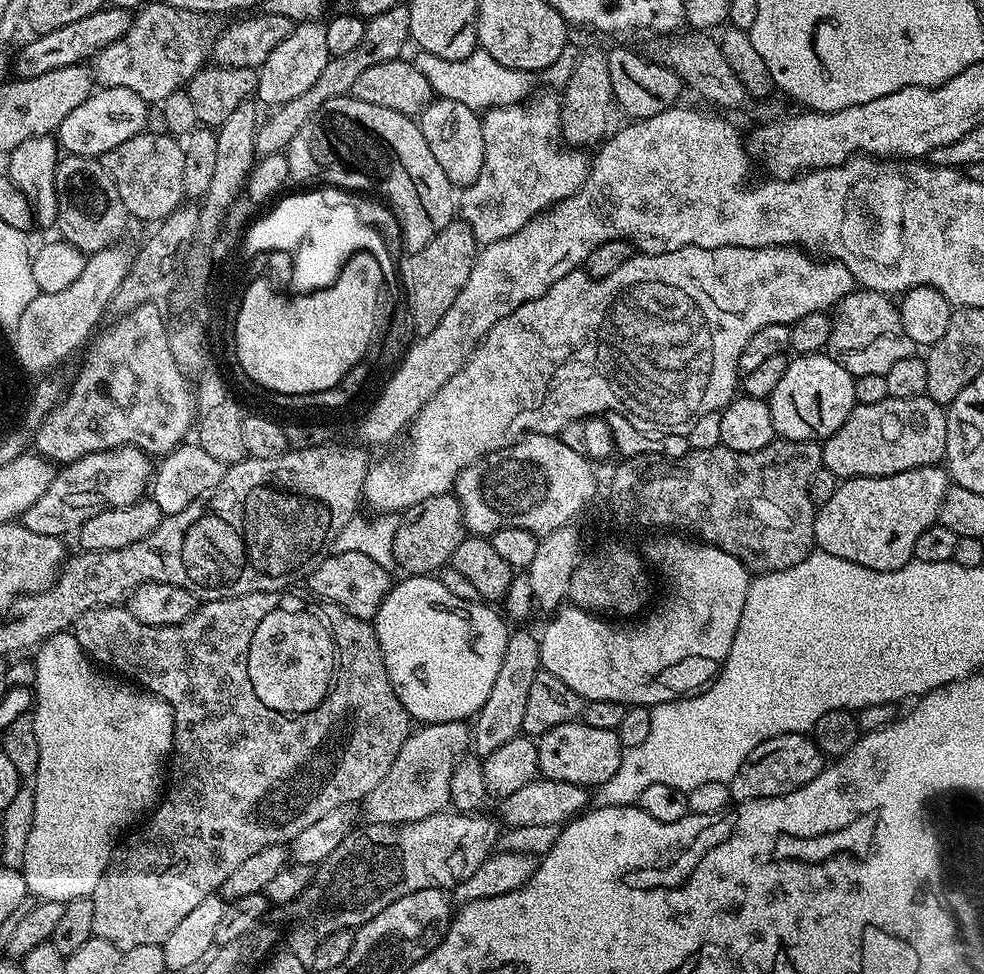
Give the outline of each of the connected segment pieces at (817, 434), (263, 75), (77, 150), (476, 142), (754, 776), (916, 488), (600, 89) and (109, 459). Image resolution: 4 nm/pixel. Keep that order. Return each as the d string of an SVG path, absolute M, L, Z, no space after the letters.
M800 354L789 359L786 374L782 374L782 382L774 386L774 394L768 400L768 409L772 411L777 437L785 440L811 440L813 442L823 442L830 434L834 434L834 430L838 430L838 426L846 422L846 418L856 405L853 376L826 354Z
M321 21L297 23L291 34L274 48L267 62L261 65L257 81L257 99L272 104L270 106L274 108L285 104L308 90L319 74L322 74L329 60L331 56L327 49L325 23Z
M101 87L93 91L92 95L86 98L86 102L82 102L82 106L66 114L58 132L59 135L64 135L64 144L72 156L100 158L149 127L148 108L146 101L134 90Z
M436 98L429 103L428 107L420 113L418 123L420 126L420 133L429 154L432 156L432 163L452 184L457 184L460 190L468 187L474 182L474 178L478 178L478 174L482 170L482 158L484 157L484 139L482 138L482 126L480 125L481 117L477 115L473 109L468 108L460 102L453 100L445 100L443 98Z
M802 732L778 734L750 750L746 762L738 766L734 778L728 784L733 801L761 800L767 796L781 796L806 786L826 766L826 757L811 735Z
M931 464L889 476L854 476L837 483L834 498L816 513L814 544L819 551L846 558L870 570L889 572L912 563L914 542L940 518L950 476L943 467Z
M603 51L584 52L581 56L575 57L572 73L566 78L566 87L563 89L565 92L562 92L560 105L560 135L565 145L595 145L605 139L609 131L608 103L614 99L608 62L609 59Z
M125 446L114 448L110 452L95 452L89 456L84 456L81 460L74 461L73 464L63 465L57 471L55 478L50 482L46 494L30 506L22 517L22 528L25 532L42 534L43 536L55 536L64 538L67 532L75 533L94 514L98 514L104 508L121 508L137 504L138 501L145 499L150 485L154 480L154 460L149 453L135 446Z

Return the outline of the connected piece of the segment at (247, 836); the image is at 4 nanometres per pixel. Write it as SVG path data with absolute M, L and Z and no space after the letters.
M282 590L278 591L278 600L272 600L272 606L266 606L266 612L262 608L262 616L260 616L260 592L251 592L245 596L229 596L226 600L208 600L201 603L196 611L190 614L190 618L186 618L181 624L138 622L138 618L134 618L134 614L130 614L124 606L97 606L86 610L86 614L77 618L74 635L84 655L95 661L97 665L107 666L109 669L121 668L125 672L123 675L129 681L135 682L139 687L151 692L153 696L163 698L172 708L174 722L170 753L172 781L169 784L167 781L166 798L161 799L151 815L147 817L148 825L145 828L137 827L113 851L102 878L98 878L98 886L92 891L90 897L94 906L93 936L102 938L121 950L151 944L163 945L164 939L174 931L174 926L178 926L178 922L182 922L182 918L186 918L186 914L190 914L190 910L194 910L194 906L198 906L202 898L219 893L226 878L230 878L230 874L234 874L234 870L238 870L238 866L242 866L246 858L254 858L254 854L266 850L266 846L291 845L294 837L302 834L306 826L318 822L318 818L326 818L330 810L351 805L351 800L363 801L364 797L369 796L378 786L378 782L386 778L390 766L394 766L398 758L398 750L402 750L402 742L406 742L410 731L410 717L388 677L375 627L367 620L359 620L356 624L356 672L350 672L348 676L348 686L350 686L346 692L348 704L342 704L344 688L336 692L342 656L332 628L334 624L330 622L330 616L328 618L324 616L323 606L322 610L318 610L319 599L308 594L303 595L299 596L296 590L286 590L286 600L282 600Z

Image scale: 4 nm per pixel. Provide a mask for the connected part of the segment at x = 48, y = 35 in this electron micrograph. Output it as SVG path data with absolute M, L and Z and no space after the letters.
M105 6L99 12L82 18L79 22L70 22L67 26L58 26L58 30L50 30L37 35L20 52L16 60L14 72L21 80L38 78L38 74L50 74L50 70L62 70L75 64L83 65L91 61L93 56L106 46L110 46L119 36L123 36L132 25L134 16L131 11L113 6Z

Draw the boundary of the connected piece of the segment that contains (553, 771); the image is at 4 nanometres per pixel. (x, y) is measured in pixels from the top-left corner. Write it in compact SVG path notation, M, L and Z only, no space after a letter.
M573 722L554 726L554 730L542 733L538 738L536 754L540 767L539 775L543 779L599 786L607 782L614 770L618 770L622 749L615 732L594 730L594 726Z

